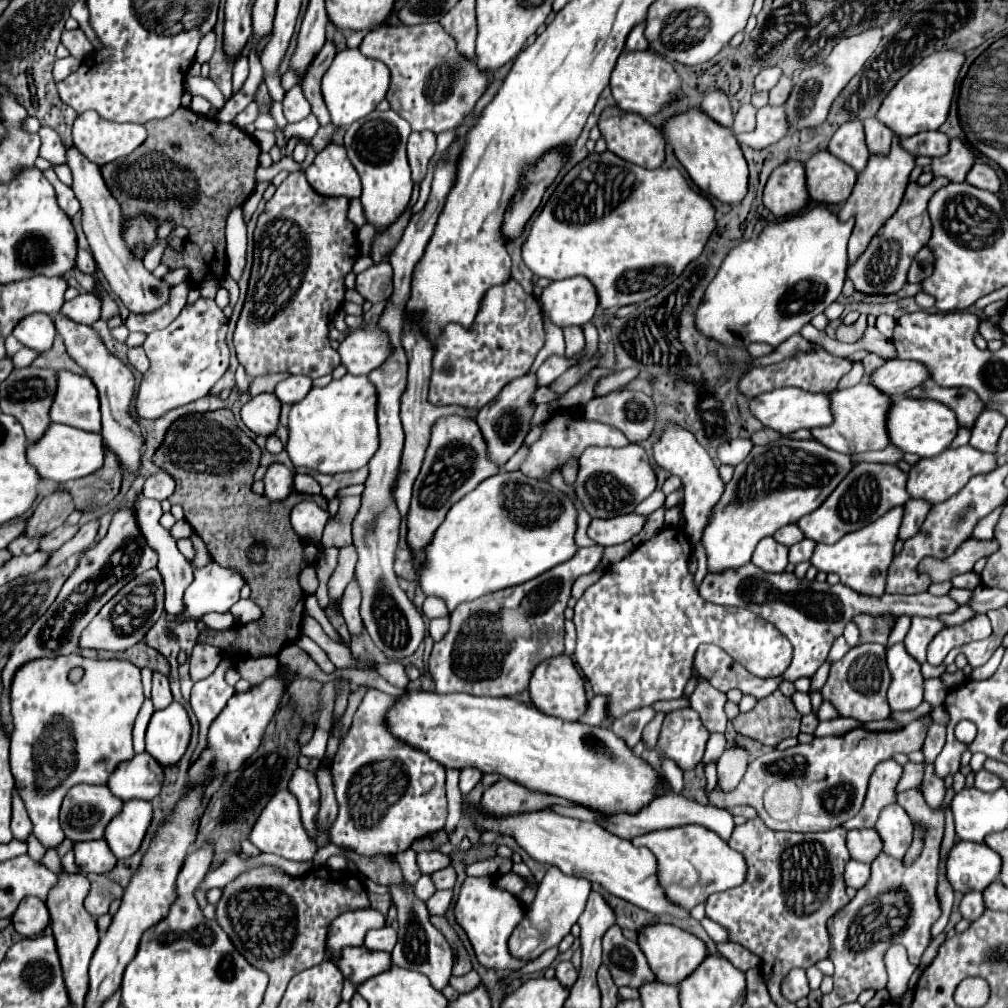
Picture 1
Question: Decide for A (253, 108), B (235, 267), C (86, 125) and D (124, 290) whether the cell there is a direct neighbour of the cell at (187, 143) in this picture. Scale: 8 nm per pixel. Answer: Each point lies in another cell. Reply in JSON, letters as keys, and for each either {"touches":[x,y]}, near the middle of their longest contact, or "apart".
{"A":{"touches":[237,126]},"B":{"touches":[225,236]},"C":{"touches":[132,151]},"D":{"touches":[111,192]}}

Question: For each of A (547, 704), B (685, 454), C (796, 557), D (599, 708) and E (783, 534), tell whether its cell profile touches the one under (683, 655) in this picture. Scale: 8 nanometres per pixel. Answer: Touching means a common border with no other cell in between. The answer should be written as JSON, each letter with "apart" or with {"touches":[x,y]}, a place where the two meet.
{"A":{"touches":[575,663]},"B":{"touches":[688,536]},"C":"apart","D":{"touches":[606,705]},"E":"apart"}

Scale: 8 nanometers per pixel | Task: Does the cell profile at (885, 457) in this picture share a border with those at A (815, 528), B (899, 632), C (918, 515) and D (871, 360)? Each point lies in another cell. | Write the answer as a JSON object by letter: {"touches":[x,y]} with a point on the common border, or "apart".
{"A":{"touches":[876,462]},"B":"apart","C":"apart","D":"apart"}

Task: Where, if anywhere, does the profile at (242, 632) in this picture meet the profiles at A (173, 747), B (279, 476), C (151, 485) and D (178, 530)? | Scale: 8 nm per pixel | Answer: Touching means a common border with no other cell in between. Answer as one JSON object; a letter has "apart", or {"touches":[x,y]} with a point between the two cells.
{"A":"apart","B":{"touches":[276,501]},"C":{"touches":[172,478]},"D":{"touches":[189,524]}}

